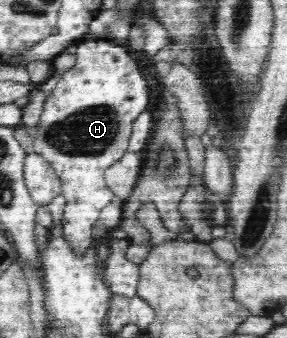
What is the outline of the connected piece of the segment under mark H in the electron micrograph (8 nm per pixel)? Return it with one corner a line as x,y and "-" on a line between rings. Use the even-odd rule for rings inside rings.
86,38
77,44
74,67
68,69
59,76
59,80
51,94
45,97
44,109
41,110
40,118
37,119
38,131
36,131
36,139
34,139
34,152
39,153
46,161
48,161
50,166
54,168
56,175
60,178
60,191
62,196
66,198
64,219
61,224
63,226
62,236
66,237
66,240
74,246
75,253
79,253
79,255
84,255
84,253
86,253
85,249
88,246
94,245
92,237
93,225
98,221
101,209
104,209
104,206
116,199
114,192
106,185
104,173
108,167
112,167
112,165
118,163
118,161
122,159
124,153
126,153
134,119
148,109
148,99
150,99
150,95
148,94
148,82
144,80
144,75
140,72
138,63
132,59
130,49
127,46
121,46
116,43
111,43
110,41
91,38

